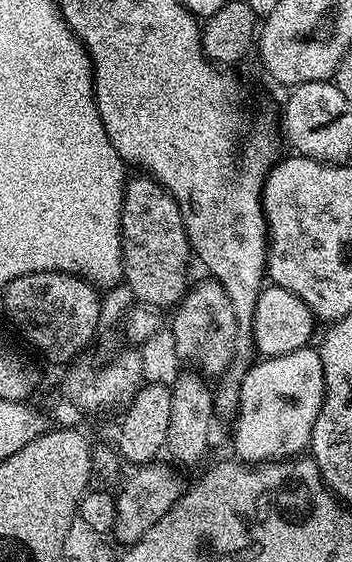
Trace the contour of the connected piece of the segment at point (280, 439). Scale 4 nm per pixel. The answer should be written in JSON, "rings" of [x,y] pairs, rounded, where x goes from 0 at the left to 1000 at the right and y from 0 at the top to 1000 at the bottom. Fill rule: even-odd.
{"rings":[[[892,617],[847,619],[832,630],[761,633],[690,664],[679,685],[679,731],[662,742],[665,810],[707,826],[759,819],[824,819],[875,802],[889,751],[918,728],[918,653]]]}

